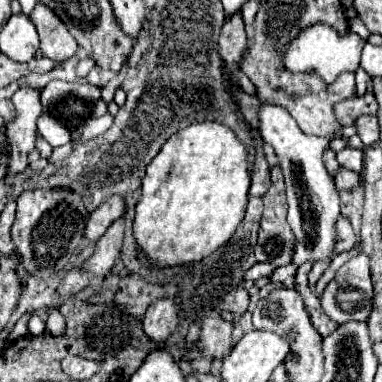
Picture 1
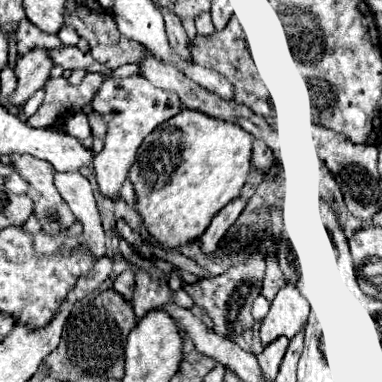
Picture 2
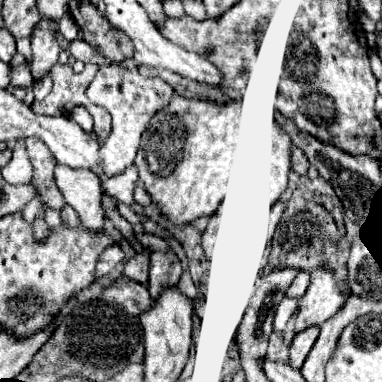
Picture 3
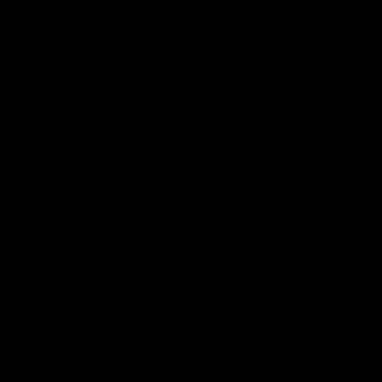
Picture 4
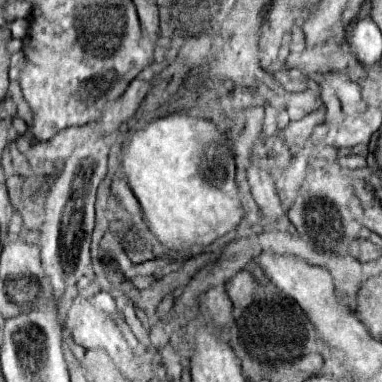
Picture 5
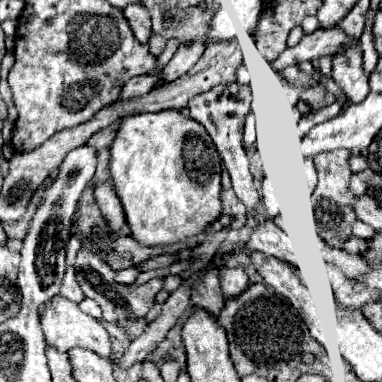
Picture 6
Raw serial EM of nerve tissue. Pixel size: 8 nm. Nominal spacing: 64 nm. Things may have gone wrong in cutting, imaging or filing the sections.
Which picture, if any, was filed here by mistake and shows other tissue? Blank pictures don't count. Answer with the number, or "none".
none

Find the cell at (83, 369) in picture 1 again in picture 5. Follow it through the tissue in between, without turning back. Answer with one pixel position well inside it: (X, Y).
(309, 364)

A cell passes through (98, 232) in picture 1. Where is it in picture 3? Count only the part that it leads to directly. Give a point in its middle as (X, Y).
(131, 99)

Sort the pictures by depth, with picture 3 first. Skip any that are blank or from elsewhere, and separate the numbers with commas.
3, 2, 6, 5, 1

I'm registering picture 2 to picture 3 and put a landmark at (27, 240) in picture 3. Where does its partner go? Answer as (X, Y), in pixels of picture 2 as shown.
(37, 244)

